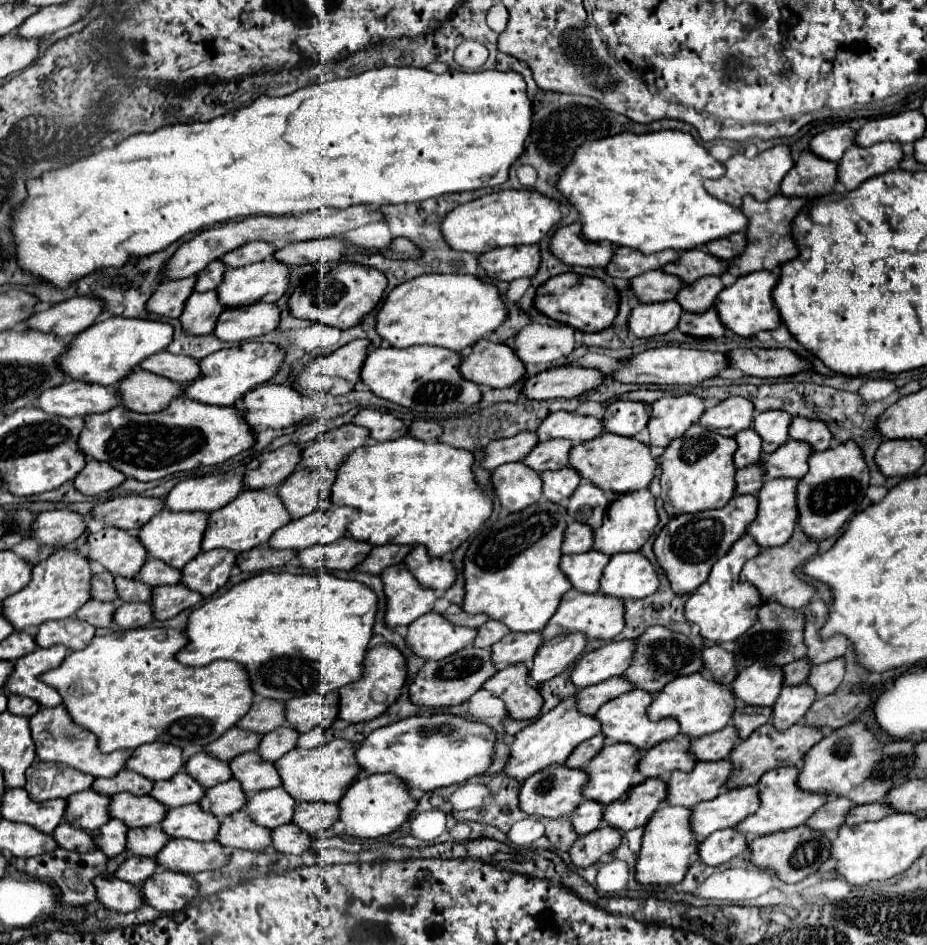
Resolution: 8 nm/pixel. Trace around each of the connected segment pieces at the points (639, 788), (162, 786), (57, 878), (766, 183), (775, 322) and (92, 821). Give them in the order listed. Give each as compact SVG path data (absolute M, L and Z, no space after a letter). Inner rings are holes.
M646 779L640 785L634 785L632 789L628 789L628 793L624 793L624 797L620 797L620 801L606 805L602 811L602 821L618 831L630 831L636 827L644 827L648 823L648 817L652 817L652 813L658 809L658 805L664 801L664 797L666 797L666 781Z
M180 771L168 781L156 781L150 791L150 797L172 809L200 801L200 797L204 797L204 789L184 771Z
M54 849L50 853L36 855L32 859L26 859L24 873L36 877L36 879L46 879L52 881L60 889L60 903L66 905L86 905L96 901L96 889L92 885L92 879L100 873L104 873L108 857L102 851L90 851L90 853L76 853L76 851L66 851L66 849Z
M776 145L768 151L762 151L754 159L748 159L744 155L734 155L724 165L726 165L726 175L716 181L706 181L704 185L706 185L708 193L718 197L720 201L728 201L734 207L740 207L744 195L754 195L758 201L768 201L770 197L774 197L780 191L780 181L784 179L788 169L792 169L794 161L792 161L788 145Z
M756 271L756 273L748 273L748 275L740 277L734 285L720 291L714 307L716 307L722 323L730 331L734 331L736 335L742 335L742 337L756 335L758 331L776 329L782 323L780 313L772 301L772 289L778 283L778 277L780 277L778 271Z
M92 789L66 797L66 803L68 805L66 805L64 821L84 831L100 829L100 825L104 825L110 819L108 817L110 797L94 793Z

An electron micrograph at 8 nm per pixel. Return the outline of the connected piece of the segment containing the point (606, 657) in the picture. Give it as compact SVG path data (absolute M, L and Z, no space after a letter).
M612 641L596 651L584 653L570 673L570 681L576 689L608 681L610 677L620 677L632 661L634 641Z

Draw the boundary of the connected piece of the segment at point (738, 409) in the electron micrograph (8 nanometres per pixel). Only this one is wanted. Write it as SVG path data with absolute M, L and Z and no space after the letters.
M728 397L722 403L708 407L698 423L724 437L734 437L738 431L748 429L752 425L752 417L754 405L748 399Z

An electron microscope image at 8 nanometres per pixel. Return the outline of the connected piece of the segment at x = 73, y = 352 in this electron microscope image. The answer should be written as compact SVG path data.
M108 317L94 323L90 329L82 331L80 335L76 335L68 345L68 351L58 361L62 371L70 379L116 387L144 359L164 351L172 343L172 335L174 335L174 327L170 323L150 321L150 319Z

